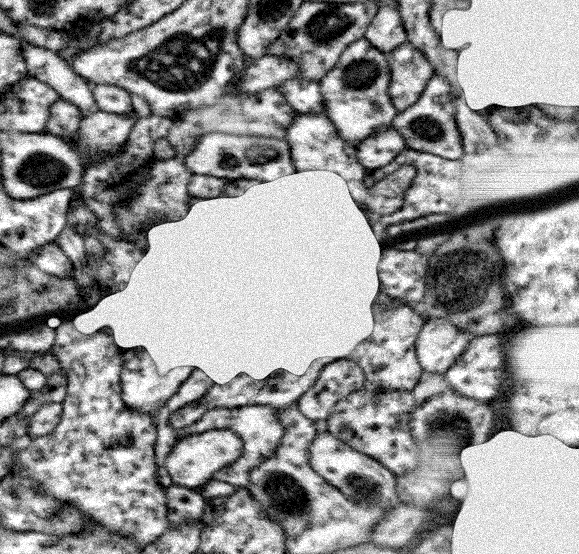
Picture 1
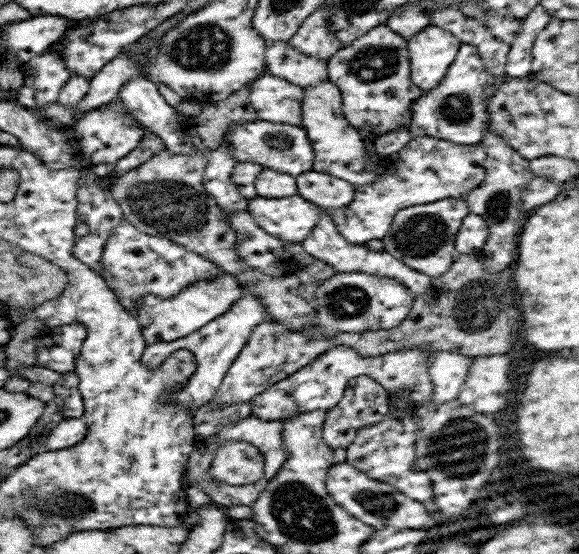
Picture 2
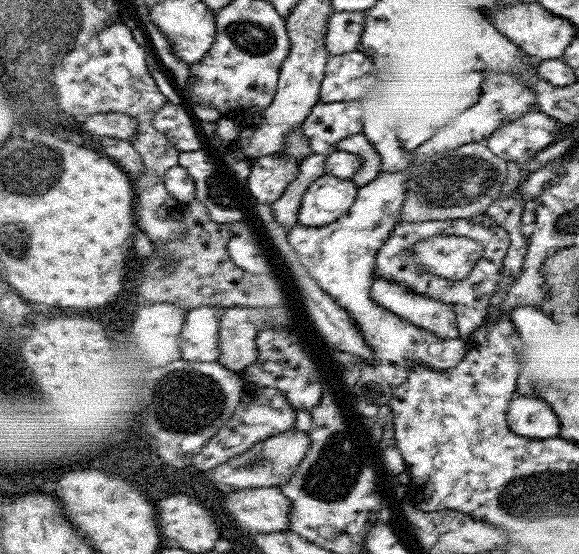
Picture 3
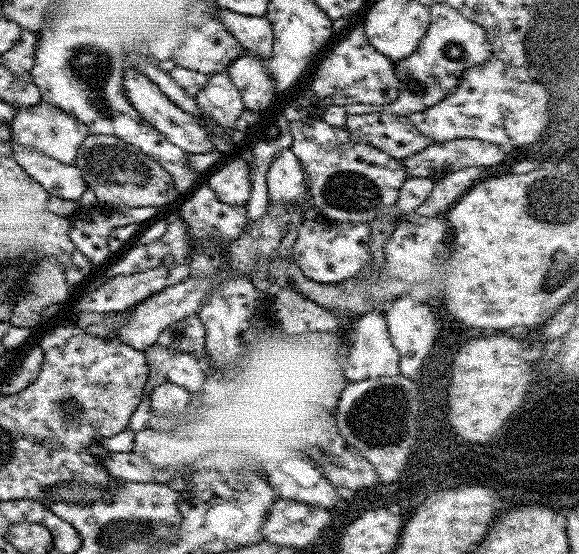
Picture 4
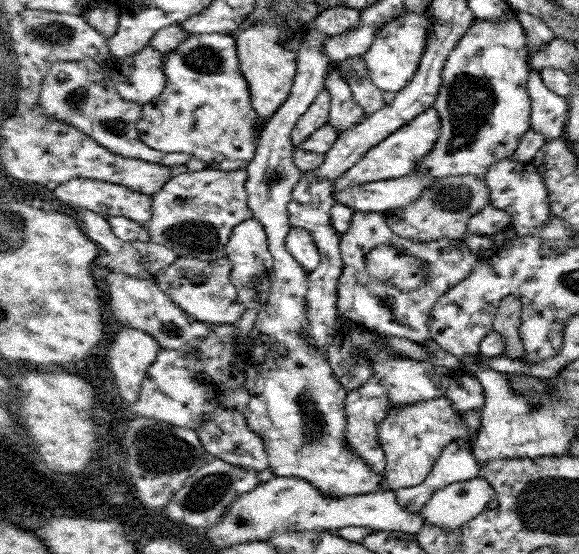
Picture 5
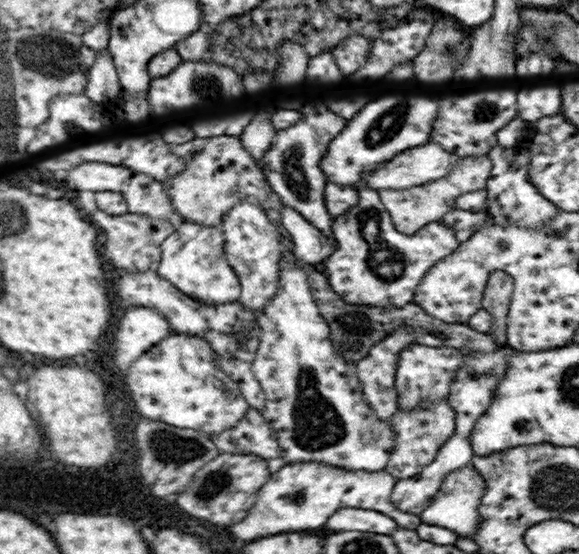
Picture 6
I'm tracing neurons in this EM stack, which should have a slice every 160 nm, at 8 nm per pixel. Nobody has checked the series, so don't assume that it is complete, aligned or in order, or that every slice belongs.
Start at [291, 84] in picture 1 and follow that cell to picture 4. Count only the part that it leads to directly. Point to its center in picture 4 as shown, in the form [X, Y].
[253, 33]

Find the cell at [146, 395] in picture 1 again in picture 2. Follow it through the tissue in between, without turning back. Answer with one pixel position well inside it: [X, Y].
[216, 347]

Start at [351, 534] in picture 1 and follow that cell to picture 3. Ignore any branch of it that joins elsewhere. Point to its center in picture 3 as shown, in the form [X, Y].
[335, 492]

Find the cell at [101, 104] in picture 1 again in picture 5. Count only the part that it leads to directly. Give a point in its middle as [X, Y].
[398, 156]

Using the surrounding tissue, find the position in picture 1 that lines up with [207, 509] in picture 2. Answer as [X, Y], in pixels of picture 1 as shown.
[184, 490]

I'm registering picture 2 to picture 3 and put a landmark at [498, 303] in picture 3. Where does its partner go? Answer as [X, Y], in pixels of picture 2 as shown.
[107, 320]

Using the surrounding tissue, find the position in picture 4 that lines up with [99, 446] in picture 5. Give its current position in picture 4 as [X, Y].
[432, 415]

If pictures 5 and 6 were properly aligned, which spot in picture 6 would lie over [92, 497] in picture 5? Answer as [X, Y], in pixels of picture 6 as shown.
[90, 491]

